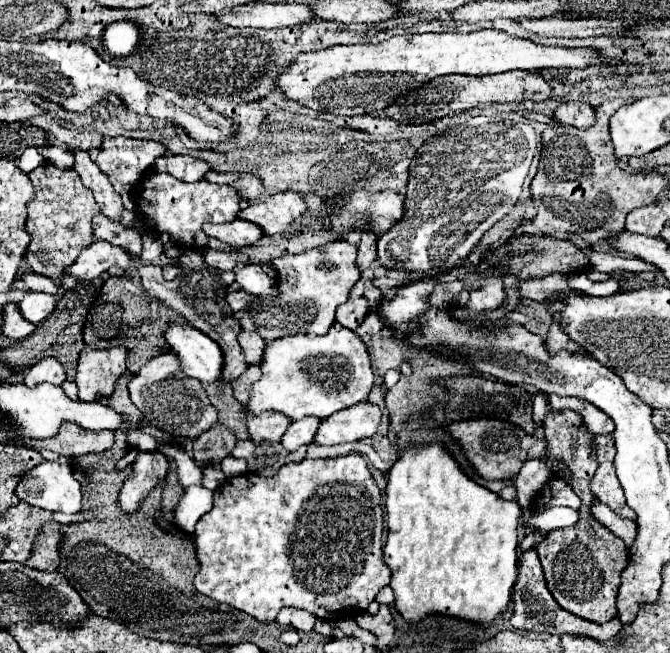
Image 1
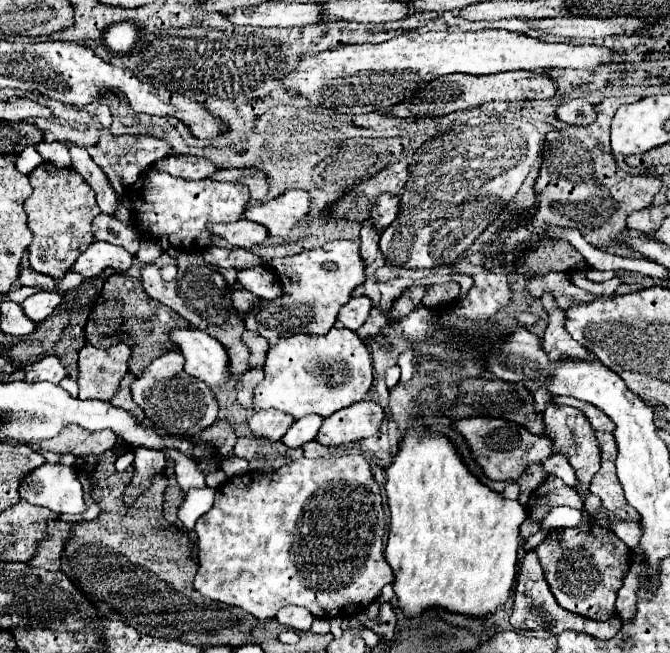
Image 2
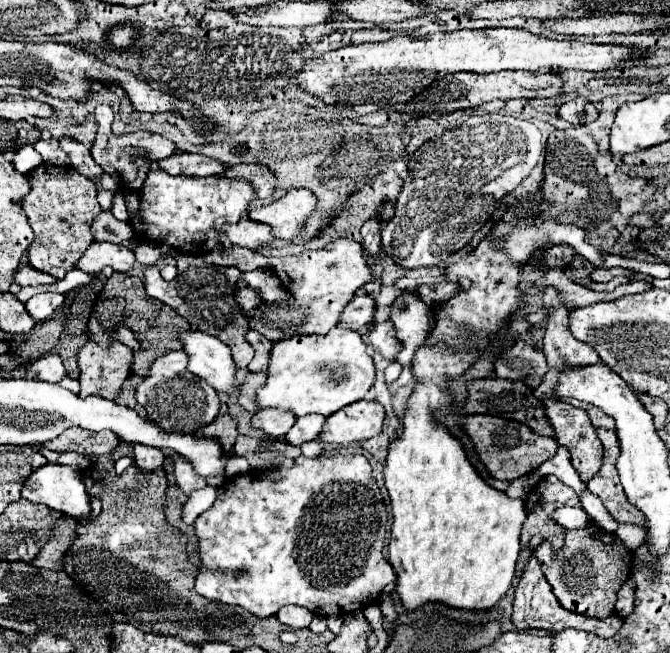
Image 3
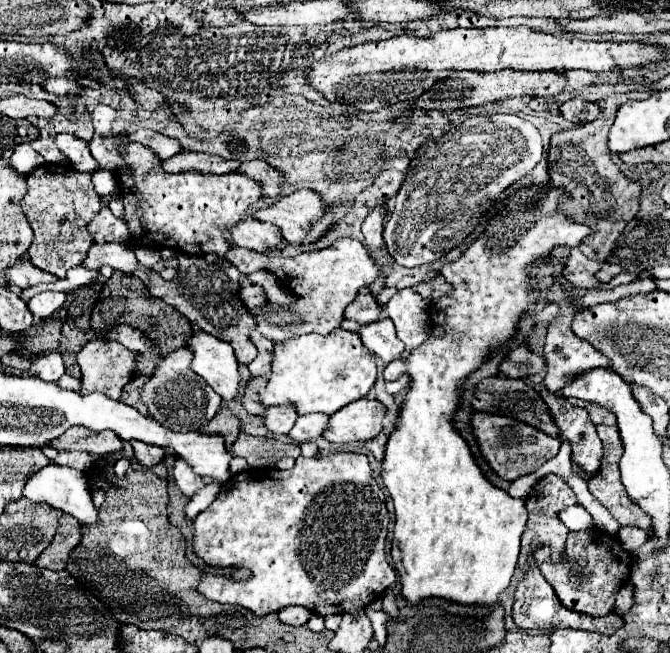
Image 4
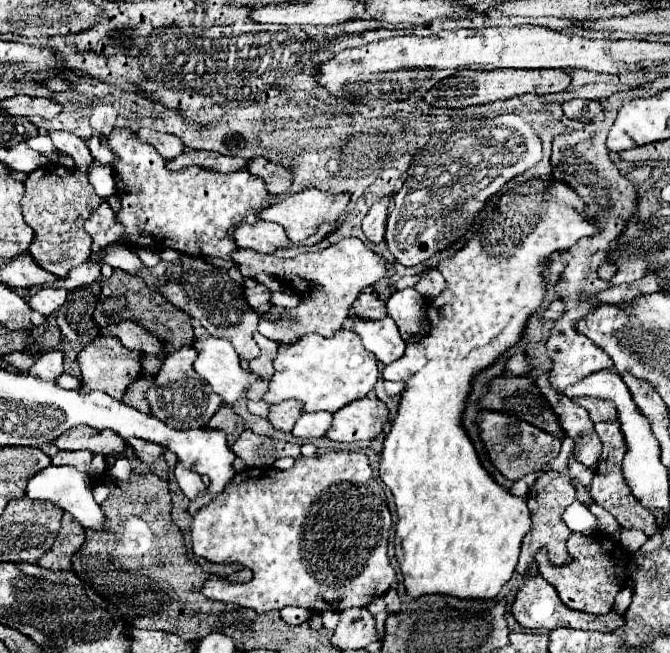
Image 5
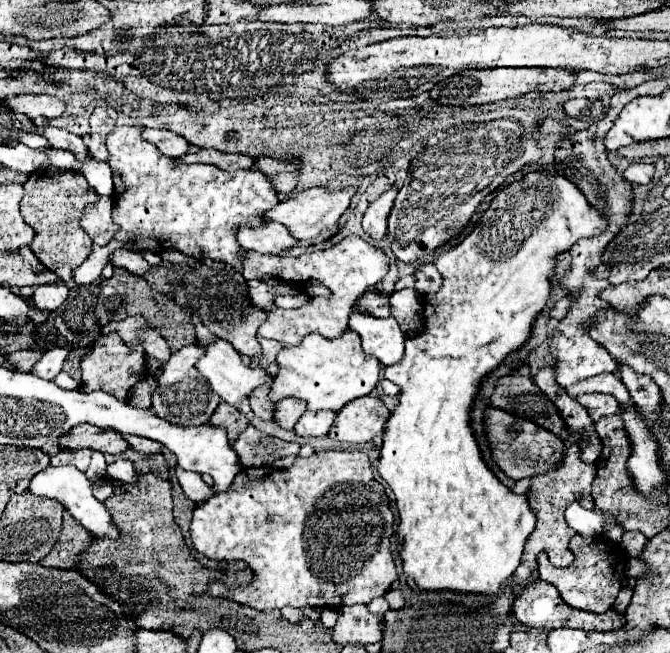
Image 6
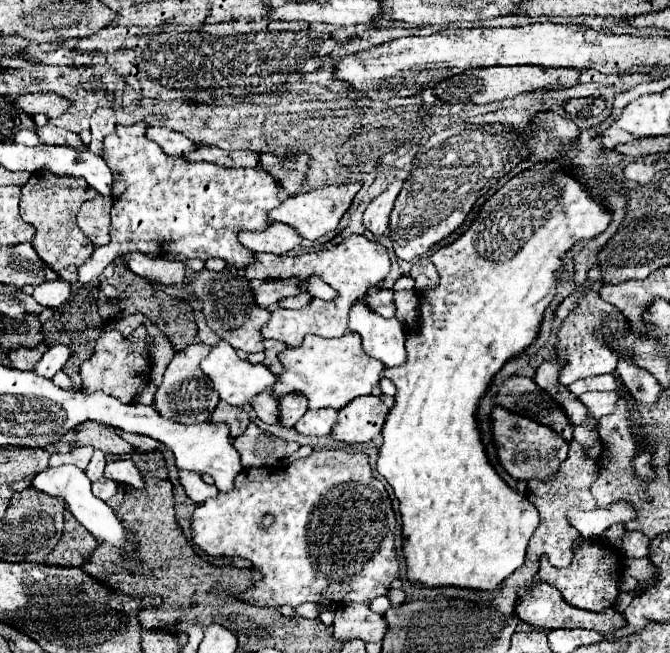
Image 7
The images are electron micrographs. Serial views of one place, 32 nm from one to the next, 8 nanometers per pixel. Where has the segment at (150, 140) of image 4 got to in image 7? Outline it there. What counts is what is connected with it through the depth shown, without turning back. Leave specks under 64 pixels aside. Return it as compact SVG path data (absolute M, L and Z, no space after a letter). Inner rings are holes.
M148 128L146 138L150 138L152 142L158 142L160 148L172 156L186 156L196 148L180 132L174 132L168 128Z

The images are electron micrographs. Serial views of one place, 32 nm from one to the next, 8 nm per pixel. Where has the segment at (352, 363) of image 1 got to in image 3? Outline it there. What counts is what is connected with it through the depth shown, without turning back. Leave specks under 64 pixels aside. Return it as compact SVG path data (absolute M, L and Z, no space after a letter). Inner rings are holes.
M336 326L326 336L292 336L272 346L266 382L256 390L256 406L282 408L296 418L306 414L330 416L352 402L364 400L374 384L374 376L372 350L362 342L358 332Z

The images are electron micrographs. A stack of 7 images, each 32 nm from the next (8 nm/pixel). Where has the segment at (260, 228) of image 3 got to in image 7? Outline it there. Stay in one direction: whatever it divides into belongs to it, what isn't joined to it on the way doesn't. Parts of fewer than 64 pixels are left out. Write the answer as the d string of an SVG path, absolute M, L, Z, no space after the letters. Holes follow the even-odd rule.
M272 222L266 230L256 230L256 232L242 230L238 234L238 242L252 252L286 254L288 250L298 246L302 242L302 238L288 224Z

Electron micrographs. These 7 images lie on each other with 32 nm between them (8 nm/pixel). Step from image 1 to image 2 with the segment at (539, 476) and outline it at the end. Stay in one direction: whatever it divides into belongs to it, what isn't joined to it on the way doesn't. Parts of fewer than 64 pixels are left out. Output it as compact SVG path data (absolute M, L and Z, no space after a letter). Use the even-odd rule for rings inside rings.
M528 464L526 470L522 472L522 476L516 480L518 486L520 486L520 496L518 496L518 502L520 504L528 504L530 500L530 492L534 492L544 480L548 478L548 474L542 470L542 464Z

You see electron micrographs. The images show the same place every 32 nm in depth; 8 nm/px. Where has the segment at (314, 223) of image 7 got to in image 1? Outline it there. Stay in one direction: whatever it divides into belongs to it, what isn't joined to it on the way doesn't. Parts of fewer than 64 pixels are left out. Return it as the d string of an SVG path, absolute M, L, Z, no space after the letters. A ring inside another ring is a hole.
M278 192L264 202L254 202L238 212L238 218L262 228L264 236L284 234L286 228L306 210L306 204L296 192Z

